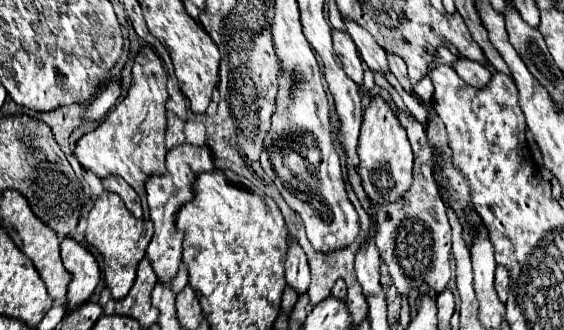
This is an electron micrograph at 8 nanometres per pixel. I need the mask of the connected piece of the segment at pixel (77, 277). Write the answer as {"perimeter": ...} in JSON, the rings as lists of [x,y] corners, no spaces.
{"perimeter":[[[73,239],[61,241],[61,261],[63,267],[71,273],[65,303],[65,311],[69,313],[91,299],[99,283],[99,265],[95,257]]]}

